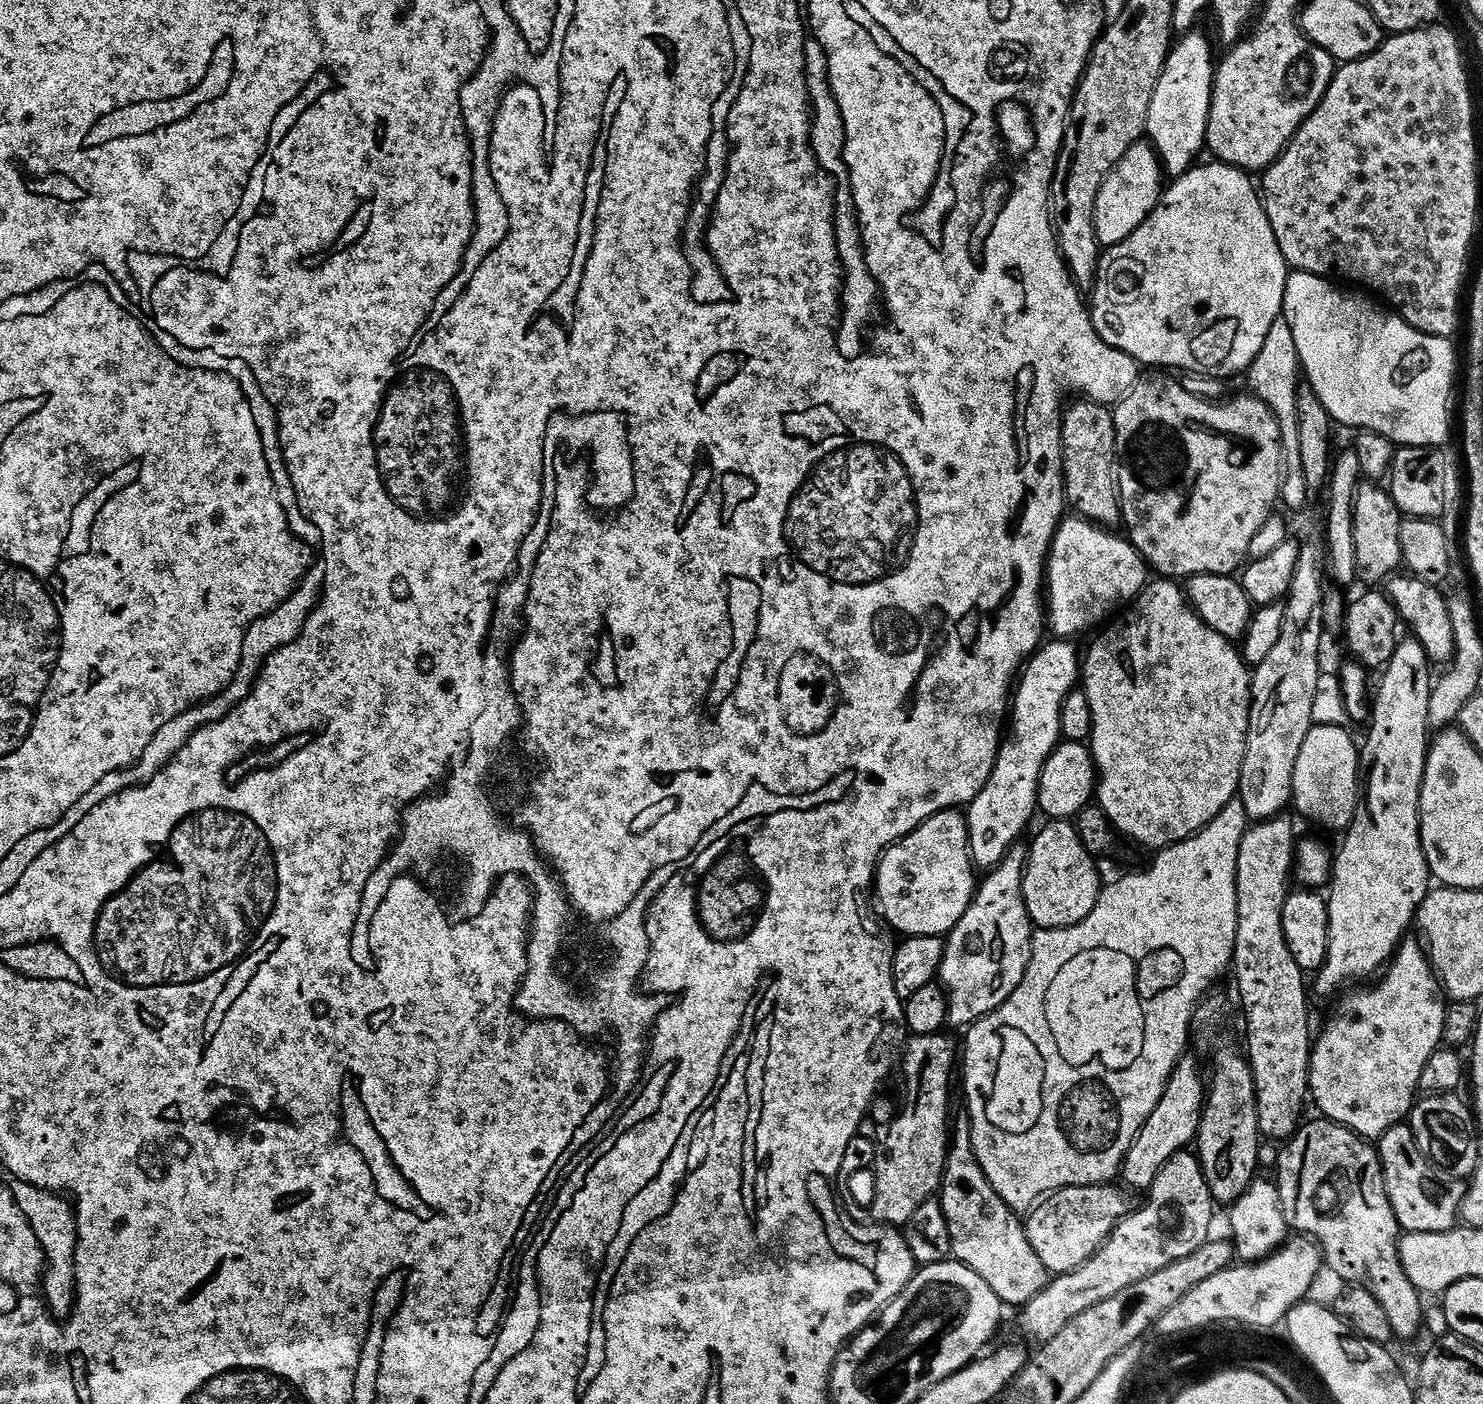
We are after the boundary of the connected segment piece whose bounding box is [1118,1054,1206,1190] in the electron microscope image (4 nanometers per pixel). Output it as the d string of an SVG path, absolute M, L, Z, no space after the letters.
M1191 1054L1181 1056L1162 1090L1162 1098L1158 1098L1154 1110L1150 1110L1146 1122L1138 1130L1134 1142L1126 1150L1124 1160L1120 1163L1119 1179L1129 1189L1148 1189L1164 1163L1175 1152L1185 1151L1195 1141L1200 1115L1204 1109L1205 1091L1201 1061L1199 1064Z

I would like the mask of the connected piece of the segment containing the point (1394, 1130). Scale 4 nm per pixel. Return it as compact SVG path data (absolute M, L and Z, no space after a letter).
M1401 1122L1390 1126L1375 1141L1376 1153L1382 1162L1382 1178L1386 1182L1386 1198L1390 1198L1390 1206L1394 1210L1394 1218L1400 1223L1404 1232L1441 1232L1447 1228L1455 1228L1460 1215L1460 1203L1464 1201L1465 1181L1458 1176L1451 1176L1445 1168L1440 1168L1420 1153L1412 1137L1412 1129Z

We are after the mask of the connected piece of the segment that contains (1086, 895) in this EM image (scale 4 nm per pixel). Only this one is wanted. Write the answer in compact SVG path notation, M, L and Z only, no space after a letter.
M1049 819L1028 844L1028 862L1024 865L1024 901L1028 916L1036 928L1065 928L1077 924L1094 906L1102 887L1096 873L1093 853L1082 846L1071 819Z

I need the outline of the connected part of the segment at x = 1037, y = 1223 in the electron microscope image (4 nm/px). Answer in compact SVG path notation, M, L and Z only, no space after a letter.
M1116 1182L1067 1184L1065 1188L1049 1192L1027 1209L1022 1220L1026 1238L1049 1274L1074 1270L1093 1256L1116 1223L1132 1211L1134 1201L1128 1195L1129 1189Z

